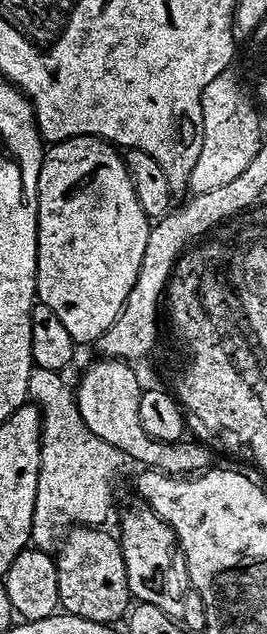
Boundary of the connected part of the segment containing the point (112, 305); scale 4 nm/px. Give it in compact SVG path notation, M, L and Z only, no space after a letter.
M68 137L65 141L54 141L44 150L39 167L39 183L37 184L37 295L40 304L51 307L55 315L67 327L74 343L89 341L95 343L115 323L115 319L125 306L127 295L131 295L131 287L135 287L135 279L139 275L139 263L143 263L143 251L147 251L147 239L151 228L151 217L143 211L139 203L139 195L135 195L133 180L129 169L125 166L125 158L118 146L103 140L102 137Z

